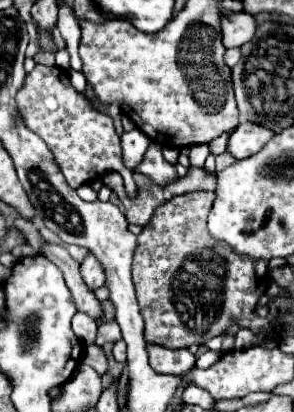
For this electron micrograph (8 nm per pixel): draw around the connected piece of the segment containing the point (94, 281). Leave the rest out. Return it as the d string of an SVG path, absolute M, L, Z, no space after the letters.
M87 255L85 261L81 263L81 275L83 281L95 291L105 283L105 275L103 275L103 265L99 263L99 259L95 259L95 255Z

